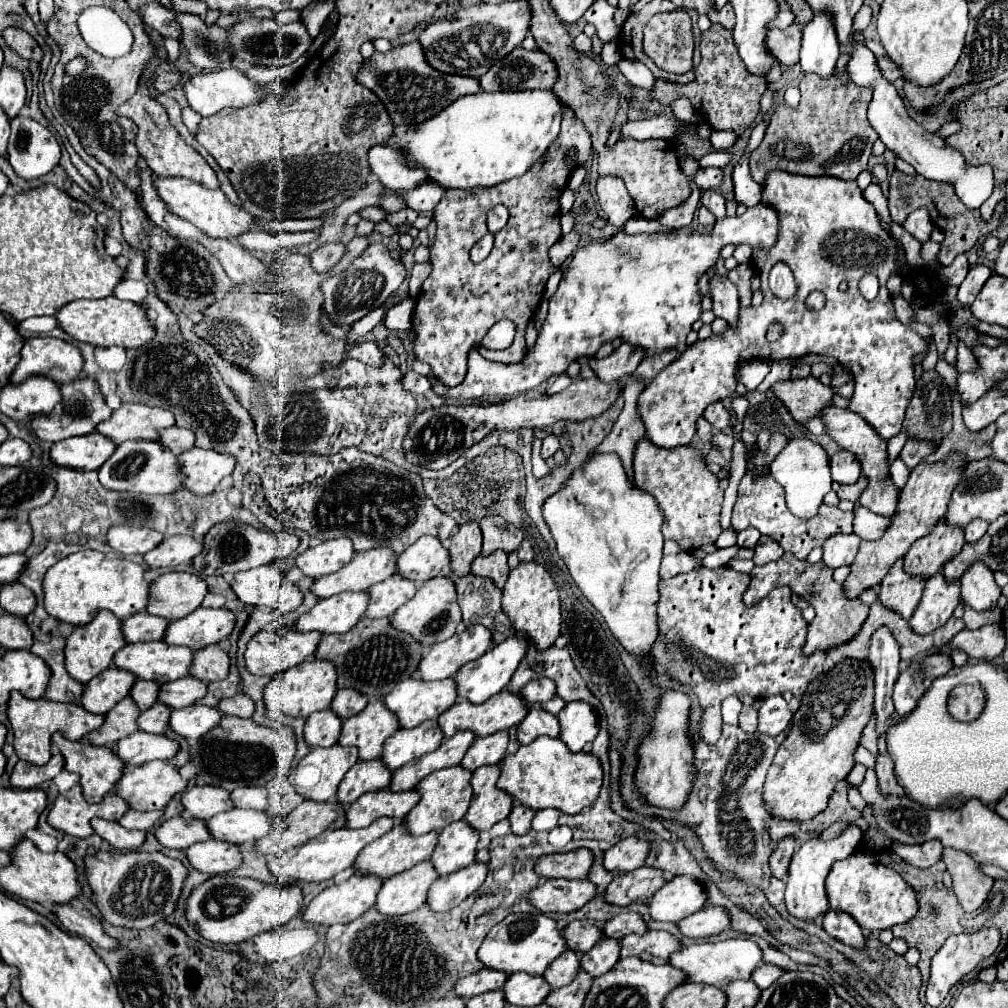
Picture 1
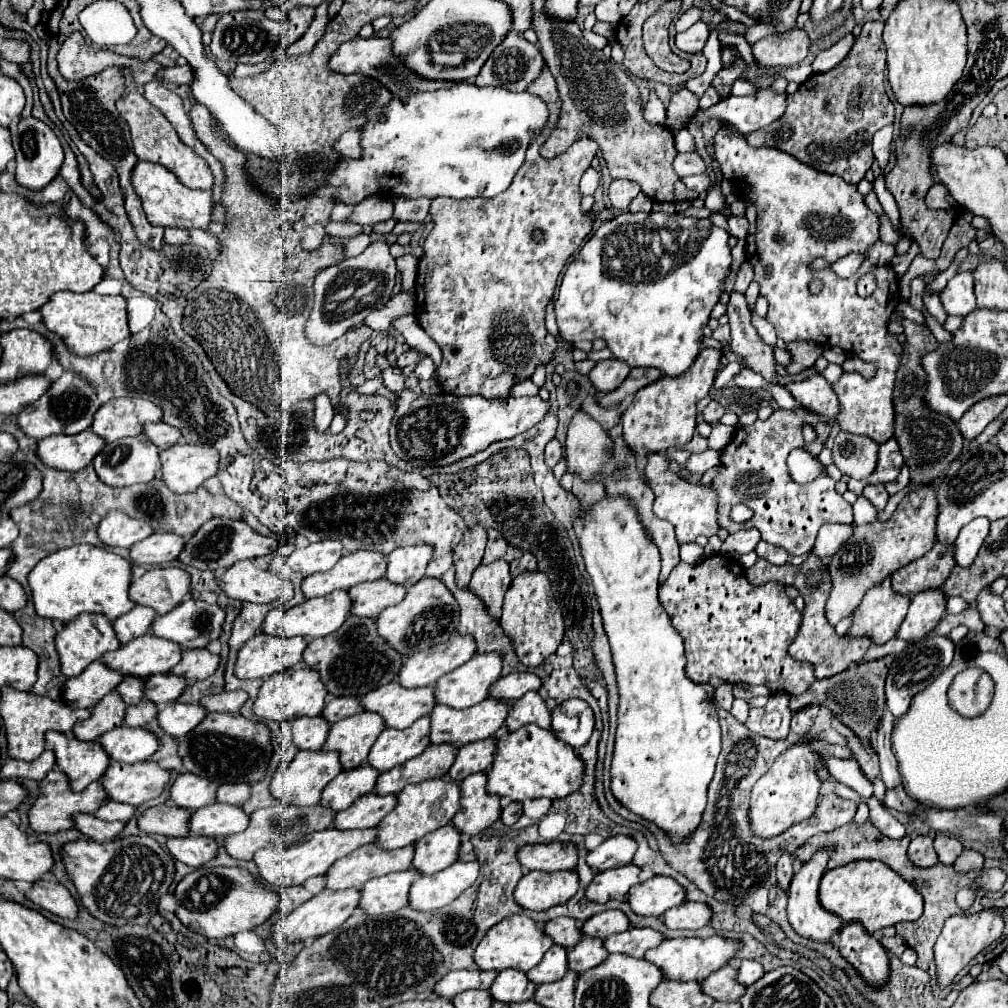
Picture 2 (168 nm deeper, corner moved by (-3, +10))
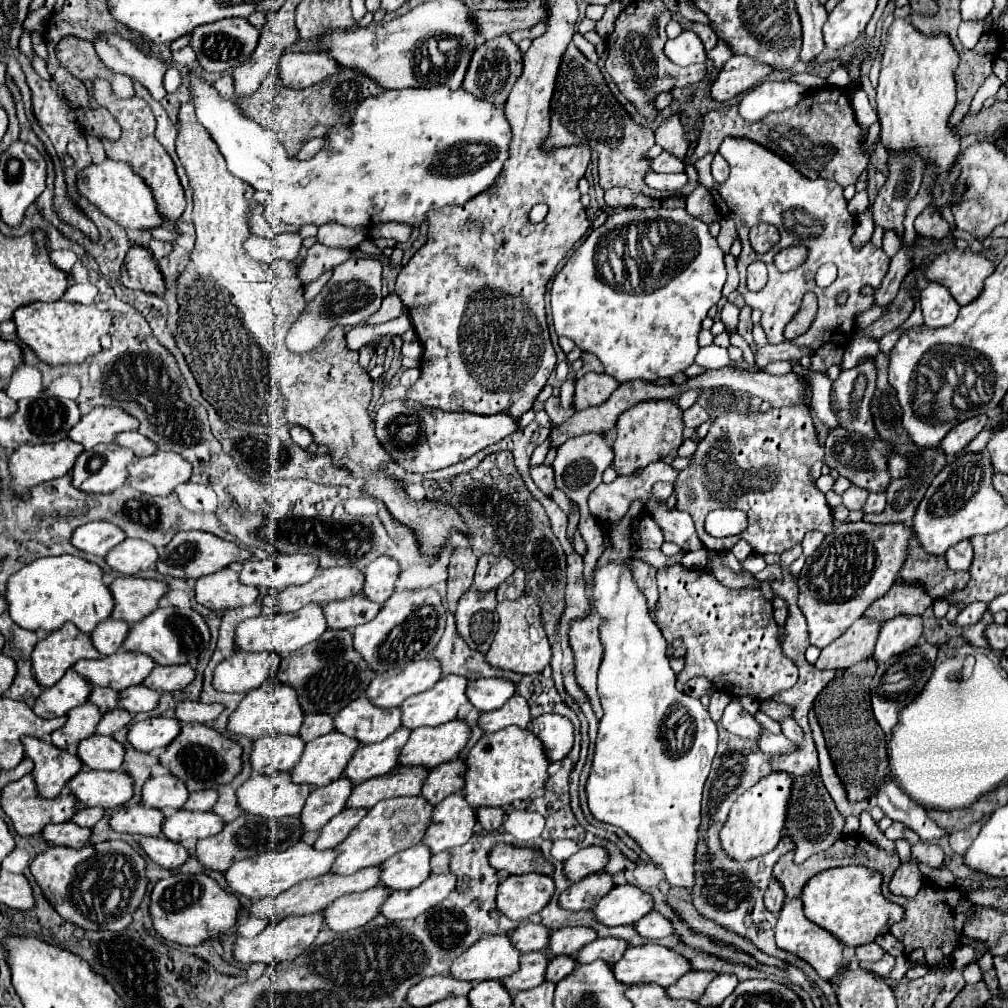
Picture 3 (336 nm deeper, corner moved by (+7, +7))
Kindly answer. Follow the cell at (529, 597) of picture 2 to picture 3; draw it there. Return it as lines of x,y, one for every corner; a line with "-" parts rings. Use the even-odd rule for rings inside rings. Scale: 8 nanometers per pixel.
522,594
516,600
498,602
496,612
500,616
500,624
498,632
494,634
494,642
486,652
486,660
492,666
520,674
542,672
544,666
550,662
550,642
546,638
546,630
540,620
540,604
530,594

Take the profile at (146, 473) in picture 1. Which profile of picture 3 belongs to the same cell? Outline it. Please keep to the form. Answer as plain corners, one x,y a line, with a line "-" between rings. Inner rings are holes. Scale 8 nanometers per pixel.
116,442
94,446
78,456
72,470
72,484
84,492
108,494
128,484
128,466
134,462
134,452

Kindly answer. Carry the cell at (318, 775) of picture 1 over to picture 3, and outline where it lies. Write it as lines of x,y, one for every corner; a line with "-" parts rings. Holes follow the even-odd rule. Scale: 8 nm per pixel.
274,772
272,776
254,774
236,792
238,804
248,814
266,818
298,816
310,794
310,784
292,782
290,772

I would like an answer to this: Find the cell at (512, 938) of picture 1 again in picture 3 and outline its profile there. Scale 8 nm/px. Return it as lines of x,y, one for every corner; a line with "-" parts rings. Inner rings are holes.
490,934
458,956
450,968
450,974
468,982
502,980
518,972
520,954
522,952
514,948
508,934

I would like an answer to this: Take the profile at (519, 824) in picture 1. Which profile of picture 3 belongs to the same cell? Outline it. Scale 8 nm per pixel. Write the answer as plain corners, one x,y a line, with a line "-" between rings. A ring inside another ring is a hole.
478,808
476,810
476,816
478,816
478,822
482,824
484,830
490,830
490,832
496,832
504,820
504,810
502,808

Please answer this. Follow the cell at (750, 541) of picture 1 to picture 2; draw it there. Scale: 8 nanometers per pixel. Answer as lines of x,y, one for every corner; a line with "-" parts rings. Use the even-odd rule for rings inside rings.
742,529
734,535
728,535
728,539
722,543
722,551
744,555
744,553
754,551
758,541
760,541
760,531
758,529

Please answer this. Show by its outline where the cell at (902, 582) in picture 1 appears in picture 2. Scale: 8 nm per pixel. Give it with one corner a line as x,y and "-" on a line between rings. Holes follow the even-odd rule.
888,577
864,595
846,635
868,637
872,643
882,645
896,635
900,623
906,617
908,605
910,597
894,593

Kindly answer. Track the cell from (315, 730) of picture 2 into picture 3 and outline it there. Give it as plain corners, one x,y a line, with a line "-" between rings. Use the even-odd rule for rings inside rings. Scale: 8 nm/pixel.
278,734
262,737
253,744
252,768
256,774
272,774
272,772
290,772
300,760
306,742
300,736

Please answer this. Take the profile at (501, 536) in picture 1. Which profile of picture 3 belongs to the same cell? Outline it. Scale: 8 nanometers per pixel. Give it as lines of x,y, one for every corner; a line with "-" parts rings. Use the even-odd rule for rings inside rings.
482,554
474,574
474,588
480,592
496,590
514,572
514,568
514,562
506,556

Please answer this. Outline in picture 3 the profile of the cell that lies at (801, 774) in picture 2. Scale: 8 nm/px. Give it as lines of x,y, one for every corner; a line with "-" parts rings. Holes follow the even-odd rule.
772,772
756,786
746,790
730,808
728,820
720,832
722,848
728,856
734,856
734,860
750,860
754,856
770,852
782,838
782,830
788,816
790,796
794,788
794,776
786,772

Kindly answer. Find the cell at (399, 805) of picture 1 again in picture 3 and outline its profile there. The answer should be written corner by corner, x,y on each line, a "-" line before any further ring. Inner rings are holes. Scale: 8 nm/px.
346,808
342,810
338,816
334,816
322,830
320,830
320,838
316,840
316,848
318,850
326,850
326,848
336,848
338,844
342,844
346,840
346,836
350,834
350,830
368,814
366,808

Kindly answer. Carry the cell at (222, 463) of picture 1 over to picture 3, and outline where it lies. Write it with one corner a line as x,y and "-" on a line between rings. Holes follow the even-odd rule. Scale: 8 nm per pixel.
154,452
146,458
136,458
130,466
130,486
152,496
172,494
176,486
188,482
192,466
176,452

